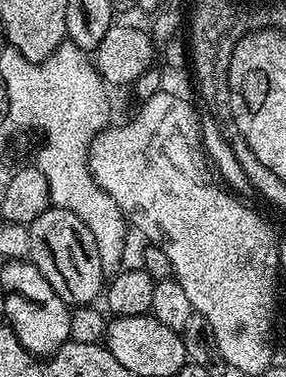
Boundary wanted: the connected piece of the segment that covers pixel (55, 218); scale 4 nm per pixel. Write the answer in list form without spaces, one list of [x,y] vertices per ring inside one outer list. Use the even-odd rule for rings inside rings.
[[[50,207],[35,222],[27,225],[31,246],[29,247],[28,259],[33,261],[33,265],[51,282],[51,290],[63,298],[63,302],[70,306],[89,306],[93,300],[102,295],[103,281],[107,273],[101,267],[99,250],[95,246],[95,234],[71,214],[71,210]]]

